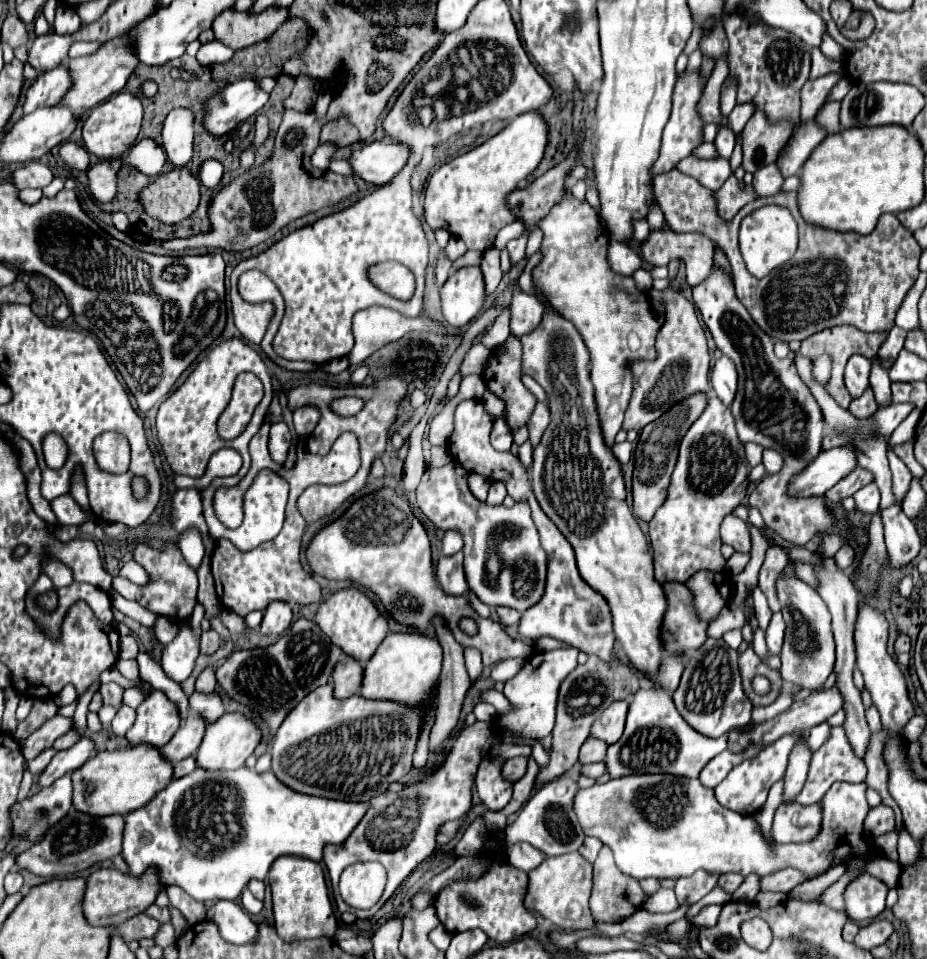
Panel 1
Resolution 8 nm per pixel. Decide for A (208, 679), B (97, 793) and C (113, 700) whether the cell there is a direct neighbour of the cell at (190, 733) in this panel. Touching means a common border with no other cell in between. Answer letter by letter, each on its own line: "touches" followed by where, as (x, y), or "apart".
A: apart
B: touches (165, 756)
C: apart

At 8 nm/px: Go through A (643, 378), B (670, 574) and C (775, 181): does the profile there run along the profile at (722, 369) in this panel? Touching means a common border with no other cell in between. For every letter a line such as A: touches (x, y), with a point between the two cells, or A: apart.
A: touches (708, 378)
B: touches (720, 399)
C: apart

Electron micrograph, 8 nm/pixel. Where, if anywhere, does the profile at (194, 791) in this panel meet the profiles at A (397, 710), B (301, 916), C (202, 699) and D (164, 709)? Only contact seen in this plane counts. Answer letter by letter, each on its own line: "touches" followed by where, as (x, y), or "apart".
A: touches (314, 795)
B: touches (291, 855)
C: apart
D: apart

